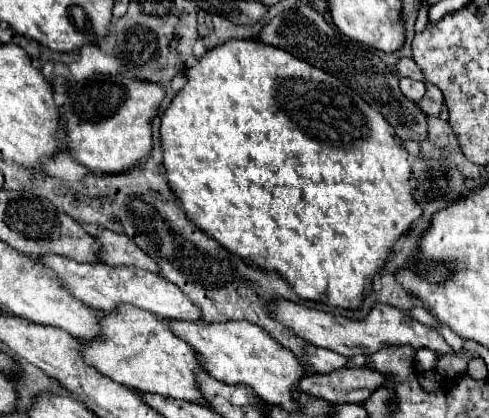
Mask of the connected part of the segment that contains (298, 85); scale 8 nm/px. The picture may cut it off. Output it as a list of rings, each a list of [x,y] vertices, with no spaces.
[[[228,40],[210,48],[196,64],[188,64],[186,86],[174,96],[168,110],[162,114],[160,140],[164,150],[164,168],[172,192],[180,198],[186,216],[210,238],[220,242],[232,254],[252,260],[264,270],[276,270],[294,288],[294,292],[304,300],[318,300],[340,308],[358,308],[366,290],[366,280],[370,280],[384,266],[394,242],[410,228],[410,224],[422,214],[422,208],[414,200],[414,190],[408,184],[412,174],[408,164],[408,154],[402,142],[396,138],[392,126],[384,116],[370,108],[356,92],[346,88],[340,80],[332,78],[324,70],[280,50],[268,46],[260,40]]]

